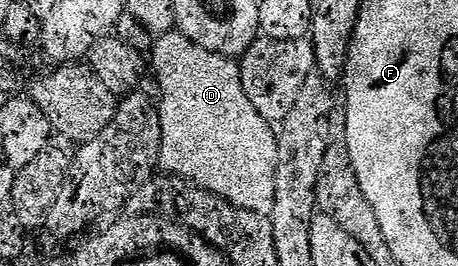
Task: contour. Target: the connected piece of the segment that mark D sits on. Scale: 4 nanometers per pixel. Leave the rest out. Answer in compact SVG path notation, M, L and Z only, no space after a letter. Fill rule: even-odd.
M175 30L157 37L150 52L152 70L155 70L159 84L163 87L165 113L182 112L186 108L186 117L179 122L178 128L169 129L168 136L179 140L186 147L186 153L174 160L176 174L198 187L224 197L230 204L240 209L256 213L274 206L272 192L276 178L279 146L277 131L266 119L261 118L252 102L244 92L239 63L231 57L216 54L196 46L187 36Z

